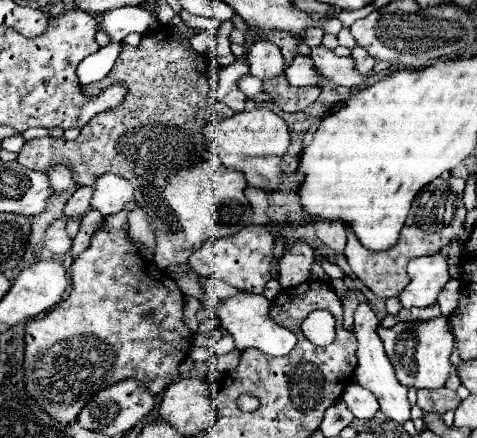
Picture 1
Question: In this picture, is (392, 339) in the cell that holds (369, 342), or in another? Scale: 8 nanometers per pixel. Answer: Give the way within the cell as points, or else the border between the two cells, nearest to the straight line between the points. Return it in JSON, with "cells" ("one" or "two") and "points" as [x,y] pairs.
{"cells":"two","points":[[381,325],[379,325],[377,333],[390,359],[391,367],[394,367],[398,382],[408,389]]}

